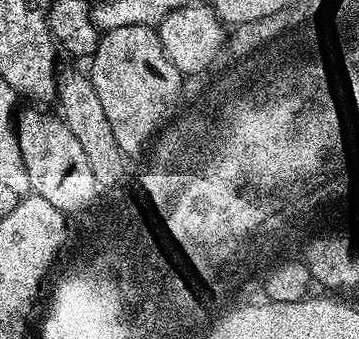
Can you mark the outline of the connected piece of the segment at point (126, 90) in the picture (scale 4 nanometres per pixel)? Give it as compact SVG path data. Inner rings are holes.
M117 26L117 30L103 32L89 64L91 84L101 98L117 146L124 157L131 158L152 143L153 137L175 112L184 77L177 66L169 62L158 31L146 26Z

